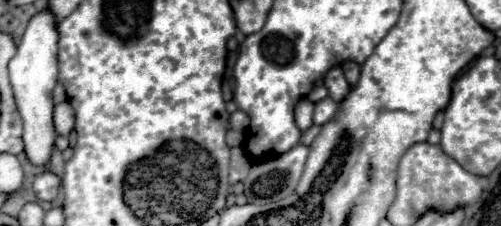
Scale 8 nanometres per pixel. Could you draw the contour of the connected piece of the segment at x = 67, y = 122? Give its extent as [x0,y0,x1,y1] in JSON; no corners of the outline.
[54,101,74,135]

